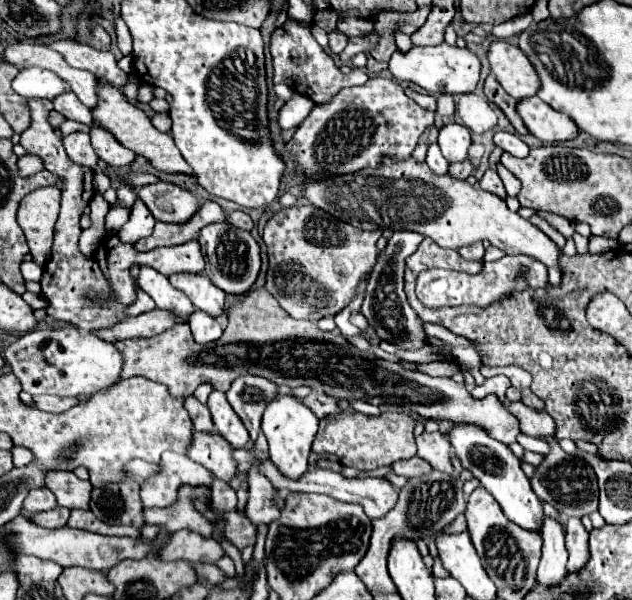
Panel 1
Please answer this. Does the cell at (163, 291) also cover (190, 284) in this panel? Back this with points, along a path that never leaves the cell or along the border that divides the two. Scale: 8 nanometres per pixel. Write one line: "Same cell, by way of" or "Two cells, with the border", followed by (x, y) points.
Two cells, with the border (168, 277), (170, 283), (176, 289), (183, 291), (183, 294), (190, 298), (196, 309)

